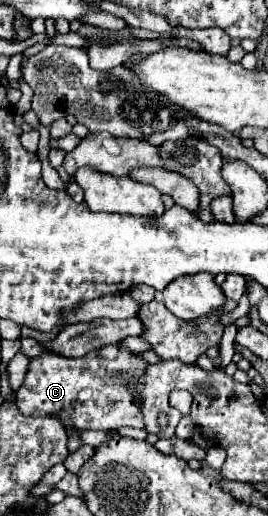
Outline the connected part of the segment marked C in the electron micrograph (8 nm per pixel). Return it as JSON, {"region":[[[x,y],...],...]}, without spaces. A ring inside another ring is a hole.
{"region":[[[108,344],[82,358],[64,358],[58,354],[42,354],[30,360],[22,386],[16,390],[16,406],[24,416],[58,414],[64,424],[78,430],[108,430],[108,428],[144,428],[142,414],[132,396],[116,380],[108,380],[114,370],[128,370],[128,376],[144,372],[146,362],[136,358],[120,344]]]}

